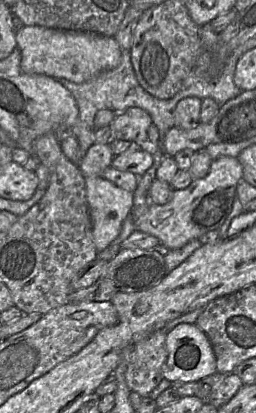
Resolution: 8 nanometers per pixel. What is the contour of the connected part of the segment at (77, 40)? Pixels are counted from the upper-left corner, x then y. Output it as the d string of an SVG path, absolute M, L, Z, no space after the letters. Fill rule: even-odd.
M23 25L16 31L16 42L21 52L21 73L42 74L78 84L116 68L122 58L121 48L114 37L87 31Z

